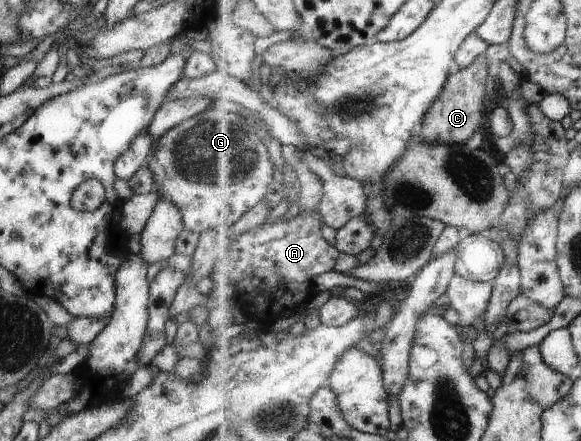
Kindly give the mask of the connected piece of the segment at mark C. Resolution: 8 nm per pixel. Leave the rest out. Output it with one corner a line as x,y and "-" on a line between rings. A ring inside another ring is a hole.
487,55
477,57
465,69
455,69
448,77
444,90
439,98
433,102
422,121
420,139
430,144
463,145
475,135
475,131
482,125
483,99
485,99
485,82
489,77
489,63

